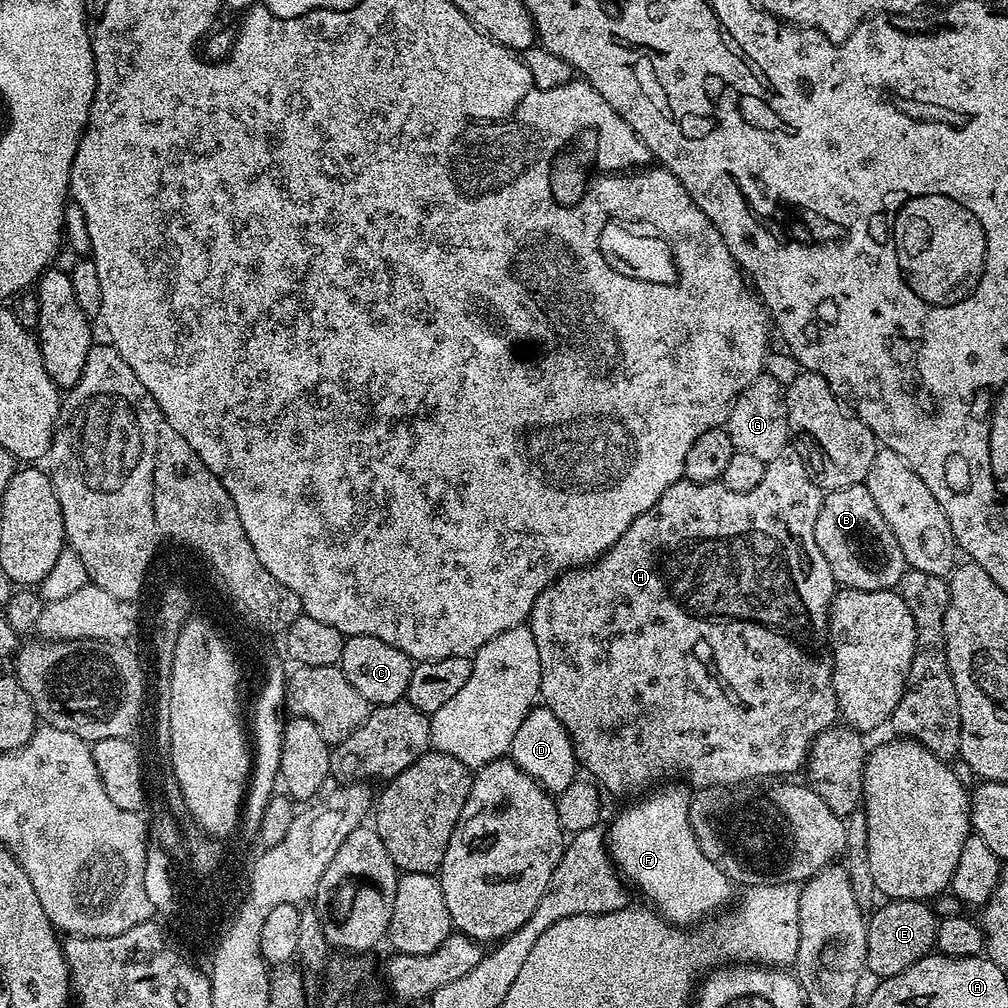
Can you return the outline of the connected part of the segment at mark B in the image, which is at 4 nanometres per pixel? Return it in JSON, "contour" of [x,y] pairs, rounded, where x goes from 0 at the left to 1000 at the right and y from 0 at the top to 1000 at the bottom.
{"contour":[[[860,479],[817,488],[812,518],[808,518],[808,534],[830,580],[847,585],[885,585],[897,572],[895,542],[891,542],[891,534],[879,522],[879,514],[875,514],[875,506],[871,506]]]}

